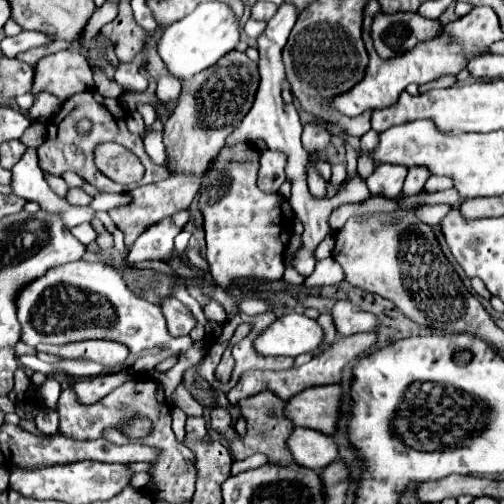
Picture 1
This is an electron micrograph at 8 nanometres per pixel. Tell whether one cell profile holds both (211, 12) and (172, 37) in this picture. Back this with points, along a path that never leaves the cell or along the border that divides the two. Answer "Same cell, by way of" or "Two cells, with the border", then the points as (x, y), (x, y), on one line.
Same cell, by way of (198, 17)

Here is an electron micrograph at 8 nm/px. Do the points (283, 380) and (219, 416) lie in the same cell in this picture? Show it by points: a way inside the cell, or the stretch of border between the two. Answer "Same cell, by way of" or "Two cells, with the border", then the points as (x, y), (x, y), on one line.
Two cells, with the border (238, 404), (242, 399), (253, 397), (262, 393), (262, 391), (271, 391), (277, 398), (285, 402)

